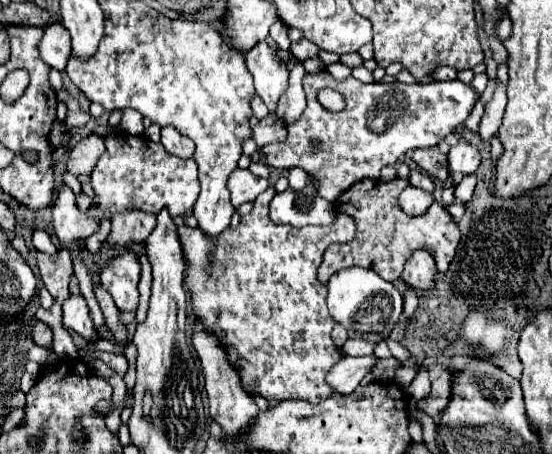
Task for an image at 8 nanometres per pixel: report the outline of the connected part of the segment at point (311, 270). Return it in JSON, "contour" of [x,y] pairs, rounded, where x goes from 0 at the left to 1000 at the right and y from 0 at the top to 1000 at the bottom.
{"contour":[[[487,412],[462,438],[462,456],[451,474],[437,478],[429,504],[411,500],[393,522],[379,522],[361,500],[324,500],[324,531],[339,566],[335,628],[346,641],[350,698],[389,742],[408,769],[415,800],[429,813],[437,848],[451,866],[466,866],[491,888],[520,879],[549,879],[563,888],[589,883],[603,857],[589,839],[600,808],[618,791],[614,769],[600,751],[603,698],[592,681],[592,628],[574,615],[585,557],[600,535],[632,535],[645,515],[643,487],[629,474],[614,474],[600,500],[545,500],[498,496],[487,478],[487,443],[502,430],[498,412]]]}

